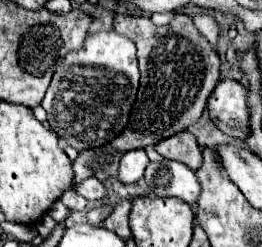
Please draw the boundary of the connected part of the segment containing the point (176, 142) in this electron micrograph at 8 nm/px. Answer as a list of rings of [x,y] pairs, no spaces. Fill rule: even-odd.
[[[182,130],[182,132],[178,132],[178,134],[174,134],[174,136],[158,142],[154,146],[154,150],[162,158],[170,158],[170,160],[184,162],[192,170],[198,170],[200,164],[202,164],[200,146],[198,146],[196,138],[188,130]]]

